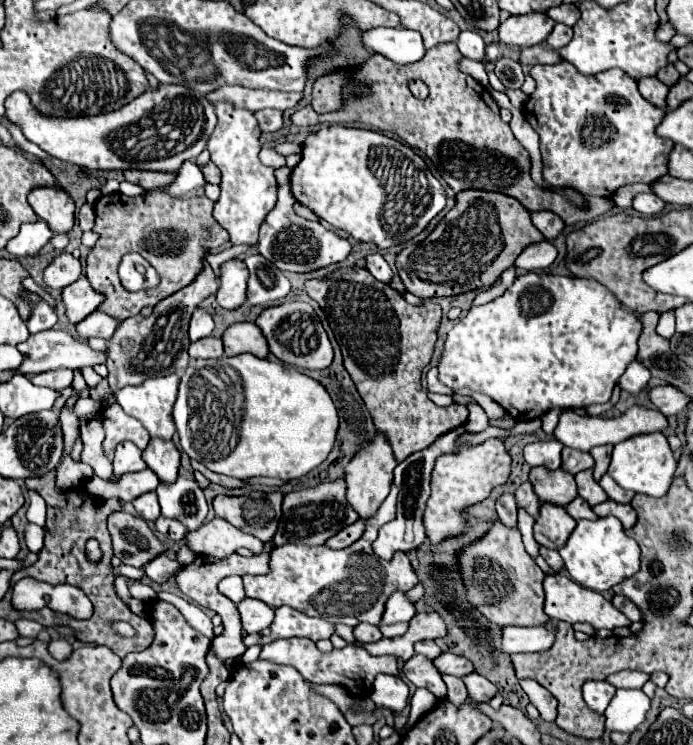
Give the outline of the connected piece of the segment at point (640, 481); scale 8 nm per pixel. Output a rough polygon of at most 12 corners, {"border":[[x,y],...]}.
{"border":[[663,432],[615,444],[609,476],[665,496],[677,460]]}

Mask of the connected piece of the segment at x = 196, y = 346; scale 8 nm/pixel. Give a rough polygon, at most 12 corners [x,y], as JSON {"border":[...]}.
{"border":[[221,338],[191,342],[191,358],[221,358]]}

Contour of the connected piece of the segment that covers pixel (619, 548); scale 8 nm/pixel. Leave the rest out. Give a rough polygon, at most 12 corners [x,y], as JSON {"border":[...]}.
{"border":[[615,516],[579,520],[559,550],[575,582],[611,590],[639,570]]}

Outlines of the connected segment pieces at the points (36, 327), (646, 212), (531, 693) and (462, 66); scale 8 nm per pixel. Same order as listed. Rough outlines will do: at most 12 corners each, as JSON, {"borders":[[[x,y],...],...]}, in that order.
{"borders":[[[27,292],[33,302],[26,322],[30,335],[53,328],[57,314],[37,294]],[[635,194],[633,208],[643,216],[661,214],[665,202],[655,194]],[[521,680],[545,722],[557,718],[557,700],[535,680]],[[461,58],[459,70],[489,86],[485,64]]]}

